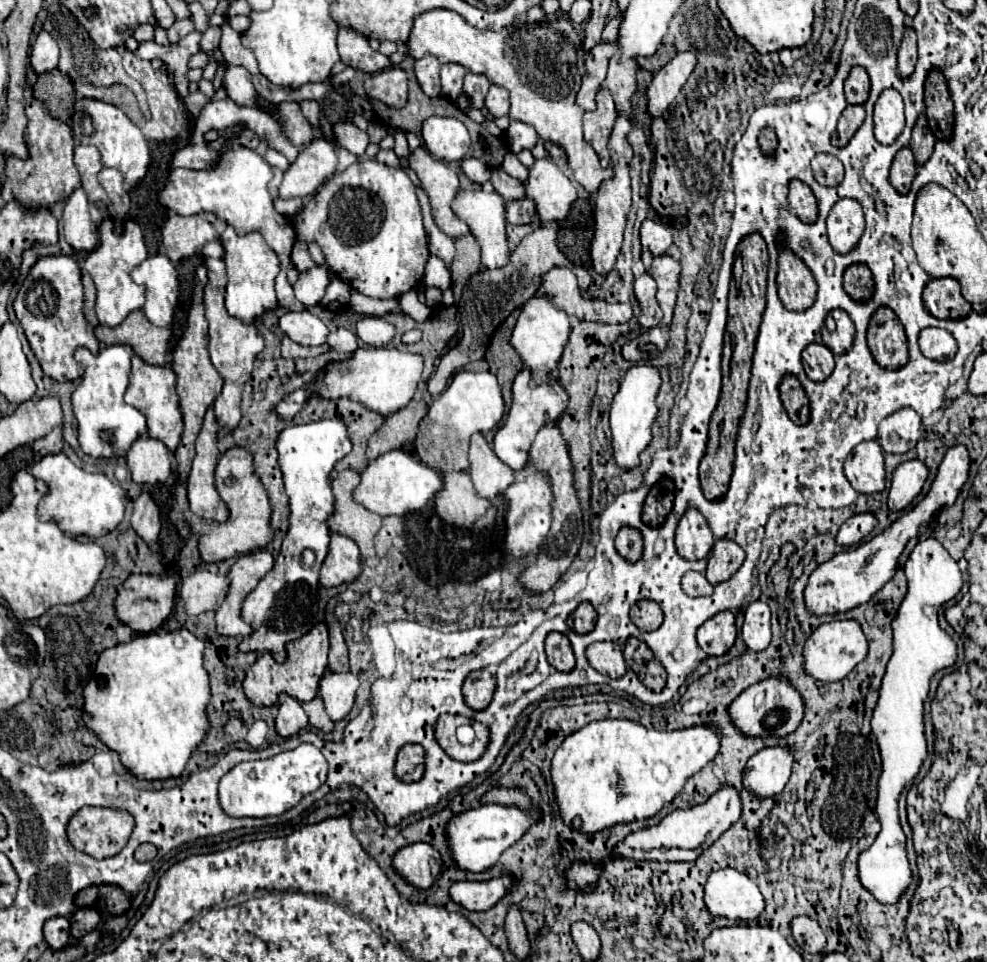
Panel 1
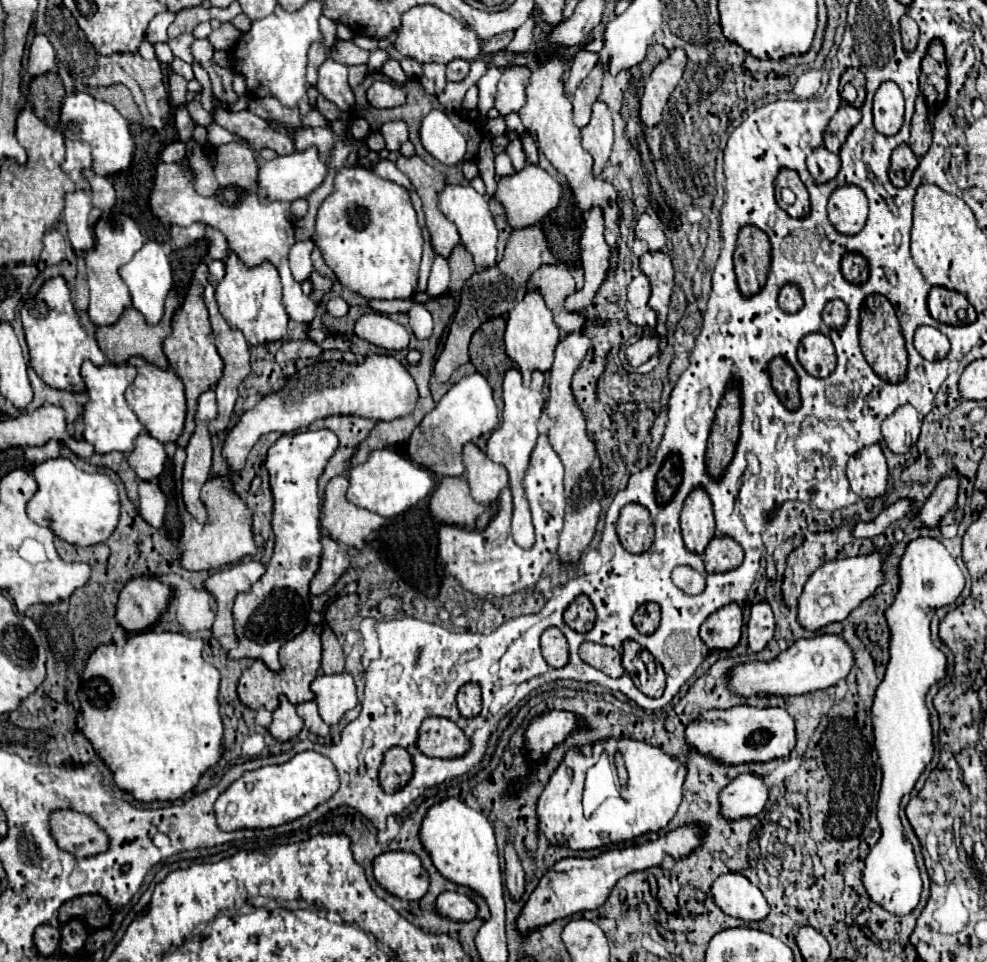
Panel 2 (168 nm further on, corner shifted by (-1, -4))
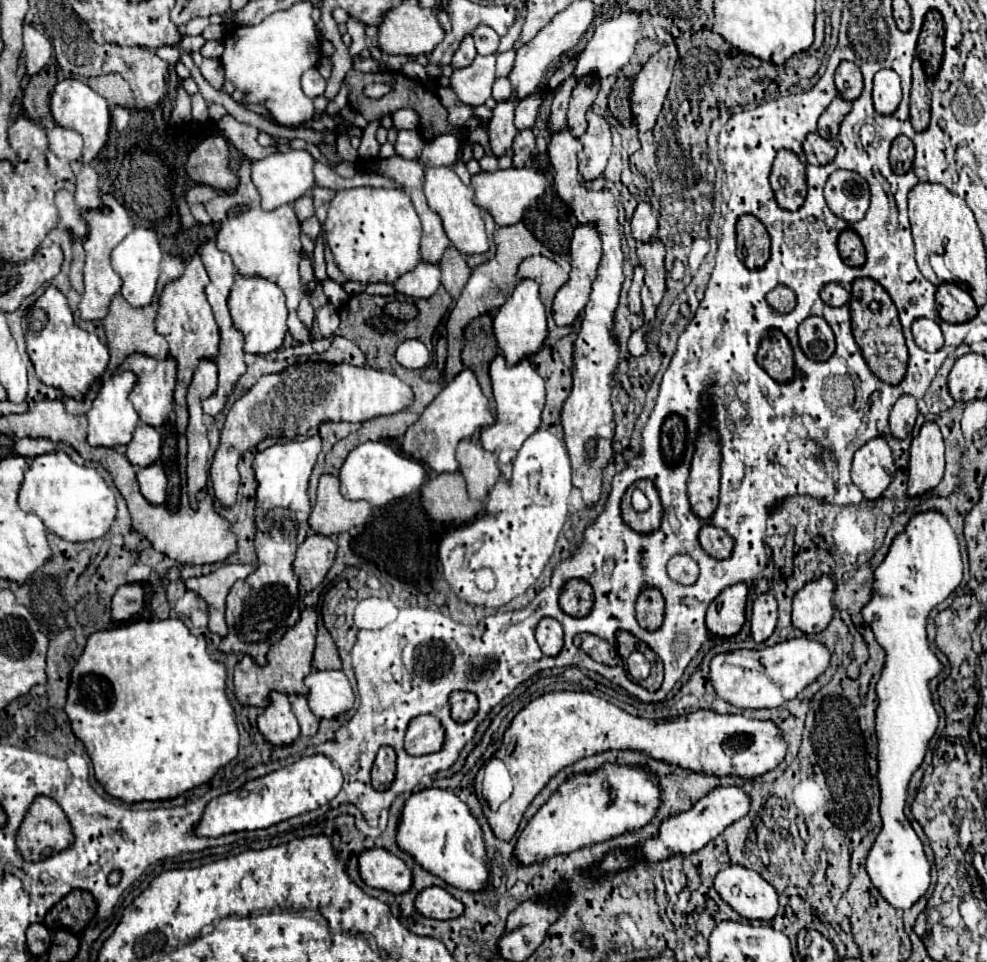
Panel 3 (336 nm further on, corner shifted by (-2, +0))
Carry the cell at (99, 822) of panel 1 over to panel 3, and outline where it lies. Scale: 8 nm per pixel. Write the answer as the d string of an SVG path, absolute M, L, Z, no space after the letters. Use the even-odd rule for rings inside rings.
M39 796L31 804L17 836L17 848L27 860L41 860L41 856L57 854L75 842L73 828L61 806Z

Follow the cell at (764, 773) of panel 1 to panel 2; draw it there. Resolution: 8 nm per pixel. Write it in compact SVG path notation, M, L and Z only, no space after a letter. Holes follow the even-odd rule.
M740 774L722 792L718 794L718 802L722 808L722 816L726 820L750 818L762 812L768 800L768 784L754 774Z

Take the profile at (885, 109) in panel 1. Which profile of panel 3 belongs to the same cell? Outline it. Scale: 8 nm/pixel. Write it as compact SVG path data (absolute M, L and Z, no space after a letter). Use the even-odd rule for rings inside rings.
M879 70L873 78L873 104L881 116L891 116L901 102L899 76L893 70Z

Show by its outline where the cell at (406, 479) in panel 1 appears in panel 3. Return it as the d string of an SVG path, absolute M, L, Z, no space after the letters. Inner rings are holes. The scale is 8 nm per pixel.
M365 442L353 448L347 460L341 466L341 494L347 500L367 500L371 506L387 506L393 500L401 500L413 492L417 492L427 478L423 464L415 462L409 456L397 454L385 442Z

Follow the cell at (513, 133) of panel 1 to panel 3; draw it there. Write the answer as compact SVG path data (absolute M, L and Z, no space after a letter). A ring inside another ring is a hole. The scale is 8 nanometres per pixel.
M499 78L493 84L493 98L497 102L507 102L511 98L511 84L507 78Z

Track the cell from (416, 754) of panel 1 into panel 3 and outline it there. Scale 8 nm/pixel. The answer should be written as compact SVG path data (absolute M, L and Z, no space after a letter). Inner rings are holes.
M383 746L377 754L373 770L371 770L373 788L387 790L395 780L395 772L397 772L397 754L391 746Z

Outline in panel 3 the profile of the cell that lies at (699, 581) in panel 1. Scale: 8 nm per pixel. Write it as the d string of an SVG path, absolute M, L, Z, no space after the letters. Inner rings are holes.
M677 554L667 564L669 576L679 584L695 584L699 578L697 562L687 554Z

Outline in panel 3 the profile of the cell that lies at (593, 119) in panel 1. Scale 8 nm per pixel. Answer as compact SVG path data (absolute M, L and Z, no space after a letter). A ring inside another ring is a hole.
M593 110L587 112L589 128L579 138L583 142L583 152L579 154L579 172L585 180L595 180L603 174L607 160L611 156L611 130L603 116Z

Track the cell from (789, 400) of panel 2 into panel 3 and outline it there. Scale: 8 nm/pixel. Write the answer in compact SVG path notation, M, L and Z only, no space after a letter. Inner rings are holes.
M771 330L767 338L761 342L761 348L757 352L757 362L773 380L781 384L791 382L795 376L791 344L779 330Z

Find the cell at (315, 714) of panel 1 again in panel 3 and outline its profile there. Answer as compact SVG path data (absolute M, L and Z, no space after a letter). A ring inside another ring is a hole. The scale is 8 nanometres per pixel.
M291 696L291 706L293 706L293 712L299 720L301 732L305 736L315 736L317 730L319 730L319 718L311 712L311 708L307 704L307 698L305 696Z

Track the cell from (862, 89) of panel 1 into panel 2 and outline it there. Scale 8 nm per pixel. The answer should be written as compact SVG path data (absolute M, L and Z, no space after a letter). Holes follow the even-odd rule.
M848 68L848 70L842 74L840 82L842 82L842 84L850 82L850 84L856 88L856 92L858 92L858 98L854 100L854 104L852 104L852 106L860 108L860 106L862 106L862 102L864 102L864 96L866 96L866 88L864 88L866 80L864 80L864 74L862 74L858 68Z

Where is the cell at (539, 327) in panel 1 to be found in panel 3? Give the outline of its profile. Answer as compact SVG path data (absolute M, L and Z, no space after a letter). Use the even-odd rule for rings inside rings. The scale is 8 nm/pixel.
M521 280L517 284L513 296L499 308L497 316L493 318L493 332L495 332L501 356L511 366L539 352L539 348L547 338L547 316L545 316L545 306L539 298L539 284L535 280Z

